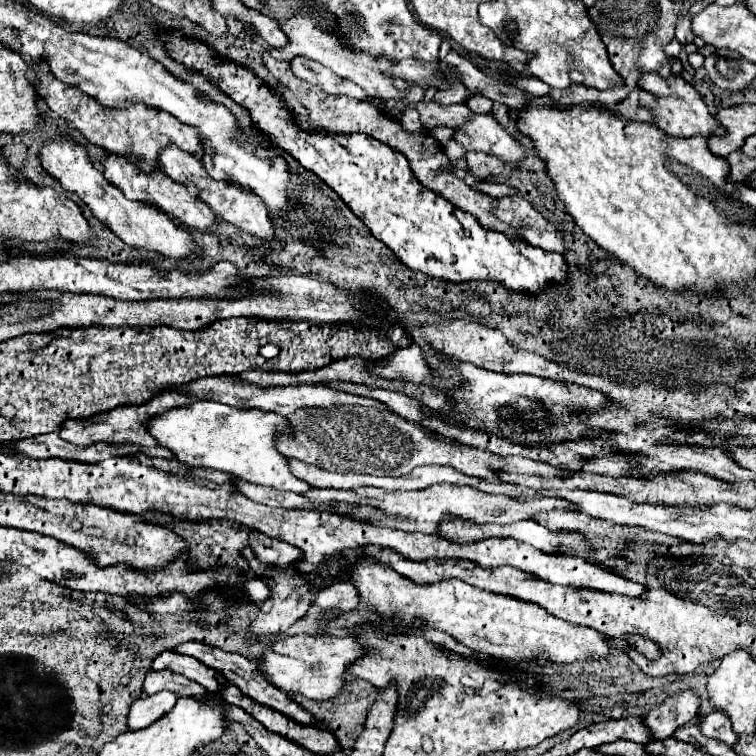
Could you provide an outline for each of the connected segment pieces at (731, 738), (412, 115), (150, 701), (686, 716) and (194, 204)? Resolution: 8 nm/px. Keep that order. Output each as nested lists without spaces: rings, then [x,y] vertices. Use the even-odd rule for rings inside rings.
[[[713,712],[713,714],[705,716],[699,724],[699,730],[701,730],[703,736],[719,740],[719,742],[729,744],[729,746],[733,746],[733,742],[737,740],[737,734],[731,730],[729,718],[721,712]]]
[[[409,107],[405,111],[401,123],[408,132],[423,132],[423,130],[425,130],[420,122],[419,113],[412,107]]]
[[[167,690],[135,700],[133,706],[131,706],[131,712],[129,712],[129,722],[127,722],[129,728],[131,730],[141,730],[141,728],[153,724],[163,714],[167,714],[175,706],[177,700],[179,700],[179,696],[175,696]]]
[[[685,690],[681,694],[669,696],[661,706],[651,710],[643,718],[643,724],[651,730],[653,740],[669,738],[679,726],[691,722],[697,716],[699,704],[699,698],[691,690]]]
[[[109,154],[105,160],[103,160],[103,176],[107,180],[111,180],[117,188],[121,188],[121,192],[131,198],[131,200],[139,200],[139,202],[145,202],[145,204],[151,204],[163,212],[167,212],[169,216],[177,218],[181,224],[189,226],[191,230],[199,228],[199,230],[207,230],[207,232],[213,232],[217,230],[217,216],[213,214],[213,210],[203,204],[201,200],[197,200],[197,190],[195,186],[183,186],[171,178],[167,178],[167,174],[161,174],[159,170],[153,172],[153,174],[143,174],[133,158],[125,158],[125,156],[117,156],[117,154]]]

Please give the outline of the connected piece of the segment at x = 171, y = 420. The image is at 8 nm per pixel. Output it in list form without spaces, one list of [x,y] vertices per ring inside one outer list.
[[[195,402],[151,418],[151,436],[169,448],[179,462],[193,468],[213,468],[251,484],[271,486],[289,492],[307,492],[307,484],[295,478],[289,470],[289,460],[279,454],[275,438],[293,438],[289,420],[281,414],[267,414],[265,410],[235,410],[221,402]]]

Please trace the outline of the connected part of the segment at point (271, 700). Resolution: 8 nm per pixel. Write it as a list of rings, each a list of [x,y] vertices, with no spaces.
[[[185,642],[185,644],[179,644],[179,646],[175,648],[175,652],[193,656],[193,658],[197,658],[201,664],[219,670],[231,684],[235,684],[245,696],[253,698],[255,702],[259,702],[259,704],[263,704],[263,706],[269,706],[269,708],[273,708],[273,710],[279,710],[281,714],[285,714],[287,718],[291,718],[291,720],[295,720],[295,722],[303,722],[303,724],[307,724],[307,726],[311,726],[311,724],[315,726],[315,724],[317,724],[317,718],[315,718],[311,712],[307,712],[301,704],[297,704],[287,692],[283,692],[283,690],[279,690],[277,686],[273,686],[273,684],[265,678],[265,674],[259,670],[259,664],[253,662],[253,660],[249,660],[247,656],[241,656],[241,654],[235,654],[235,652],[225,652],[225,650],[221,650],[221,648],[215,648],[215,646],[209,646],[209,644],[203,644],[203,642]]]

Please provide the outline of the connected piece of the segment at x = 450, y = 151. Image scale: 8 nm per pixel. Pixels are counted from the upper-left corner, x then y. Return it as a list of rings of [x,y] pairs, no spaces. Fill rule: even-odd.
[[[449,140],[447,146],[445,146],[445,154],[447,154],[451,160],[459,160],[459,158],[465,158],[467,150],[463,150],[463,146],[459,146],[459,142]]]

